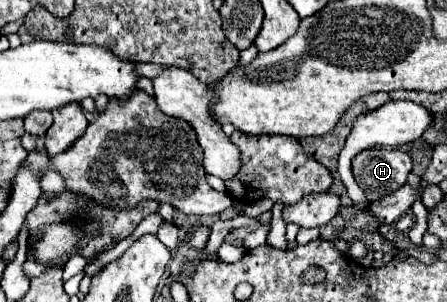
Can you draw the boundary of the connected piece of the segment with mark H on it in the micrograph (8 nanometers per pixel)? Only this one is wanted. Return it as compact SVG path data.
M362 150L352 160L352 174L370 202L404 186L410 170L412 160L400 150Z

